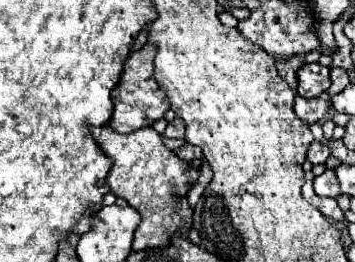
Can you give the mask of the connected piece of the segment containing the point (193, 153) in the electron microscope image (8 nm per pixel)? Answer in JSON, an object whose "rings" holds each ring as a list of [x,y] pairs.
{"rings":[[[189,143],[181,145],[175,153],[177,153],[177,157],[181,157],[185,161],[197,161],[197,159],[201,159],[201,151],[195,145],[189,145]]]}

